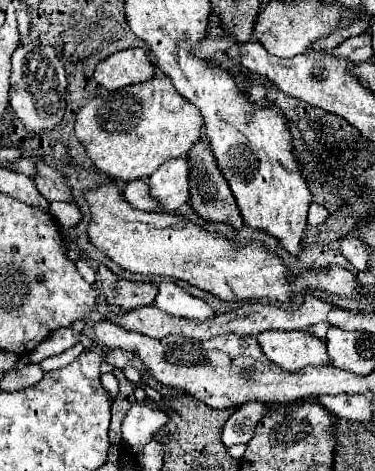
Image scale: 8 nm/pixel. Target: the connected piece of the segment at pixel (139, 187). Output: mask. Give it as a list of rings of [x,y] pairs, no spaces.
[[[135,179],[131,183],[127,183],[121,191],[121,195],[127,199],[127,203],[131,203],[131,207],[135,207],[137,211],[155,211],[157,205],[155,201],[149,197],[149,187],[143,179]]]

